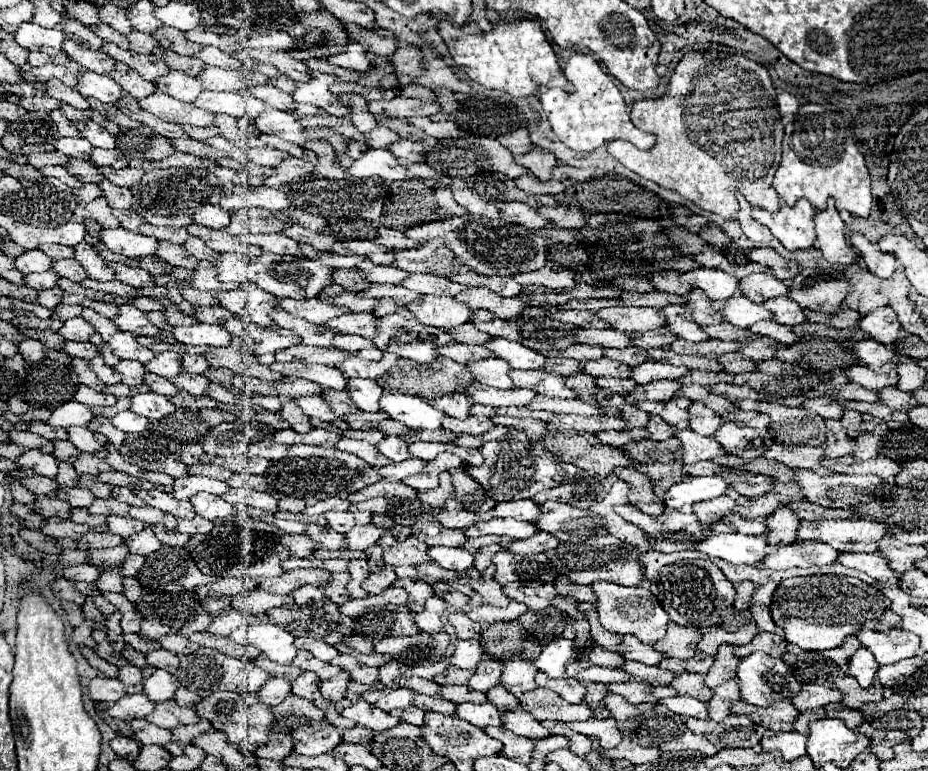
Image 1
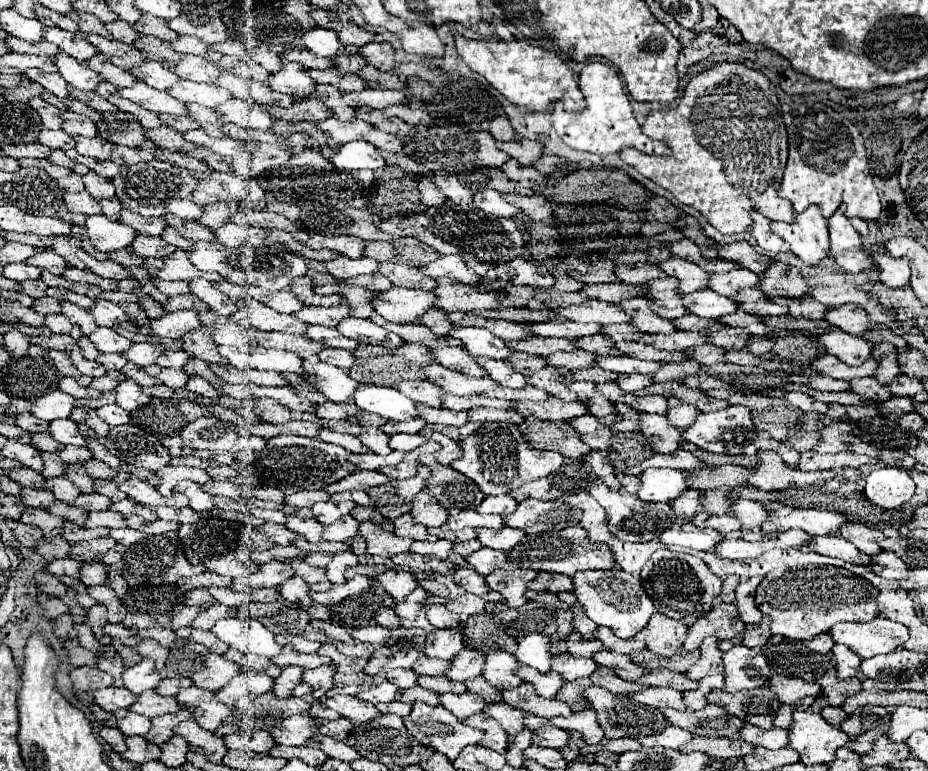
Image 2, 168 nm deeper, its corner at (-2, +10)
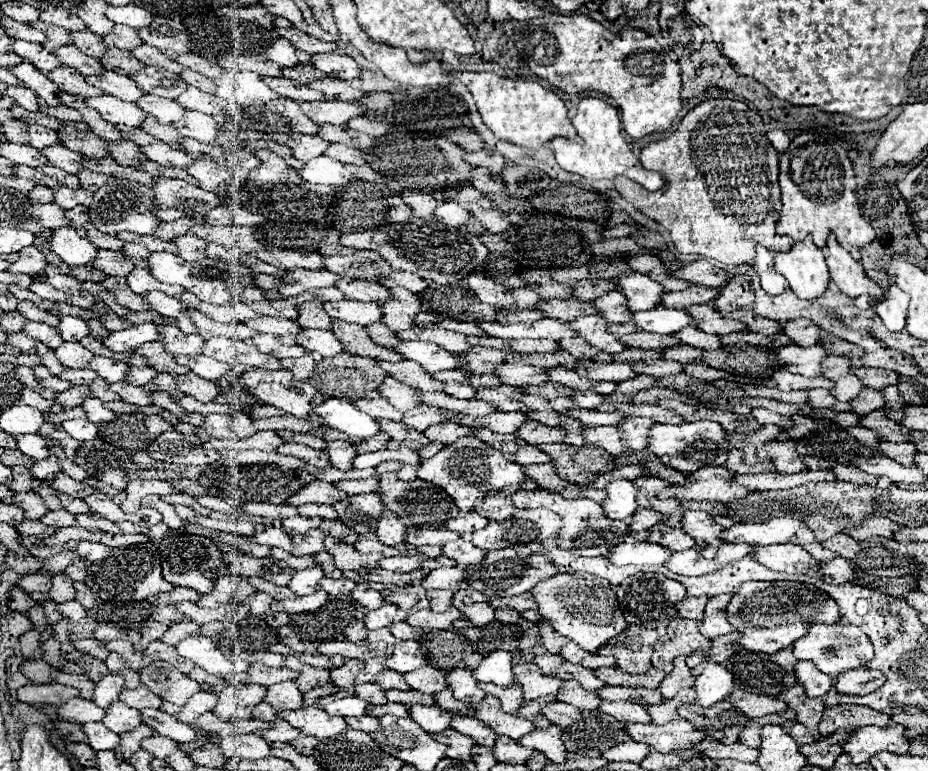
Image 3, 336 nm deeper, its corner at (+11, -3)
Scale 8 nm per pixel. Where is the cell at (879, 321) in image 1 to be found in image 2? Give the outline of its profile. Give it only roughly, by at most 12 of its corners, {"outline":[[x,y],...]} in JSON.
{"outline":[[853,304],[829,308],[825,318],[849,334],[863,336],[873,322]]}

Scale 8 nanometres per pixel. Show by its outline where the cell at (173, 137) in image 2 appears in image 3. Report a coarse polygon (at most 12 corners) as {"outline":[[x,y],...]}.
{"outline":[[110,141],[108,155],[128,167],[144,163],[132,141]]}

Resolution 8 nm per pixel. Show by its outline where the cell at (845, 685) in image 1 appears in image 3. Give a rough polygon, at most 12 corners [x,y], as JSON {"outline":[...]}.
{"outline":[[800,685],[776,699],[796,713],[796,721],[816,729],[824,713],[822,699],[808,699]]}

